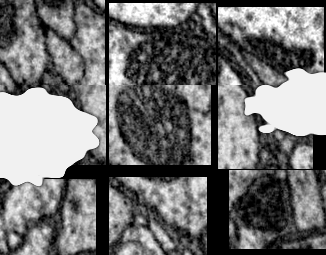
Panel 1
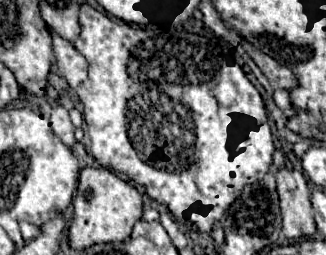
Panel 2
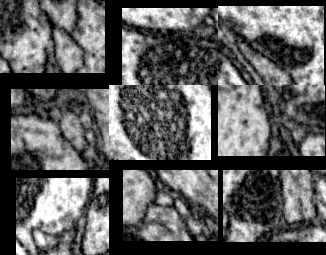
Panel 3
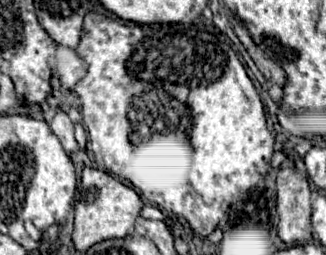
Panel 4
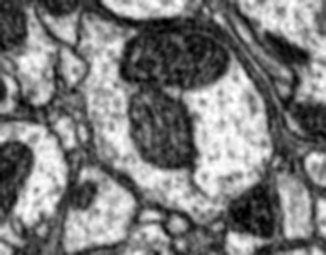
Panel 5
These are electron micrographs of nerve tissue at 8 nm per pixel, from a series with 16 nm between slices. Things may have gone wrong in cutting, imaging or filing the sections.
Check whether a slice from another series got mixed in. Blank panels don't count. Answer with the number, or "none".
none

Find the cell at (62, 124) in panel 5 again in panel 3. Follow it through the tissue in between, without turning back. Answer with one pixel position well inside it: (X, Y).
(72, 129)

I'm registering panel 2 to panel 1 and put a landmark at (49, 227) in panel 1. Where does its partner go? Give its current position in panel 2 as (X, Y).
(62, 218)

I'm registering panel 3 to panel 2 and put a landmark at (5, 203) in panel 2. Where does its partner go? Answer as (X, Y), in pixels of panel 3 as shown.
(20, 213)

